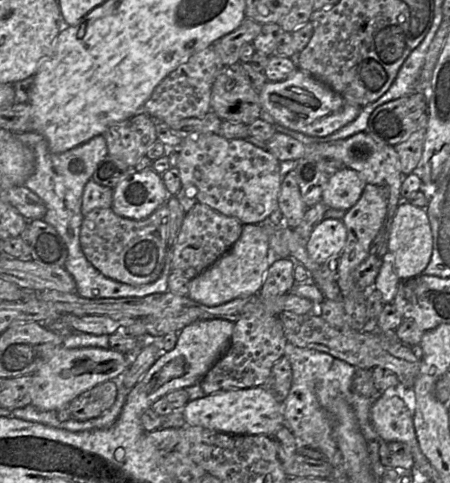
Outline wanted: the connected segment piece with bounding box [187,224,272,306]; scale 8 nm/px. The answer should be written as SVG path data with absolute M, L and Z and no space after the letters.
M244 224L234 245L215 263L190 281L188 296L206 306L217 306L236 298L257 294L271 265L269 237L261 224Z

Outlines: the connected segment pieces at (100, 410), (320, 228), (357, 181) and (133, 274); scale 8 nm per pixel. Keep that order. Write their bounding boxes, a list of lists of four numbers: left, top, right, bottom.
[[70,380,117,421],[306,219,347,264],[321,167,366,211],[80,203,169,286]]

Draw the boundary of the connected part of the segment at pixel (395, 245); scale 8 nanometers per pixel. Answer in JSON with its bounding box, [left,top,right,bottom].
[388,203,433,280]

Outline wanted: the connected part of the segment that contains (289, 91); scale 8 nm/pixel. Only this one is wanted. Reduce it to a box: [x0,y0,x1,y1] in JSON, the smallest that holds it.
[258,69,362,137]

